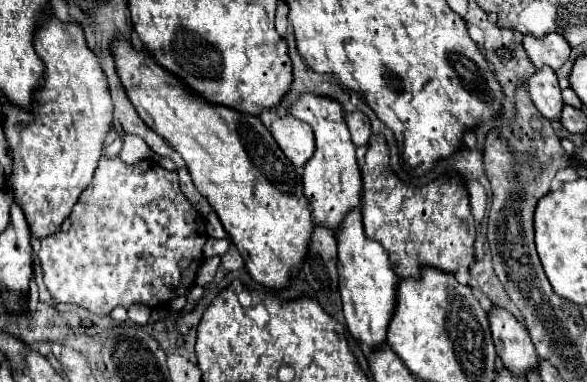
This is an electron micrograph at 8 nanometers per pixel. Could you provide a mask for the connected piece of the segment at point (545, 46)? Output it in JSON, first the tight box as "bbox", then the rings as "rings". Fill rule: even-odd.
{"bbox":[522,33,570,71],"rings":[[[548,33],[548,37],[544,39],[524,37],[522,45],[536,69],[546,65],[558,71],[570,57],[570,45],[568,41],[564,41],[564,37],[560,37],[560,33]]]}

